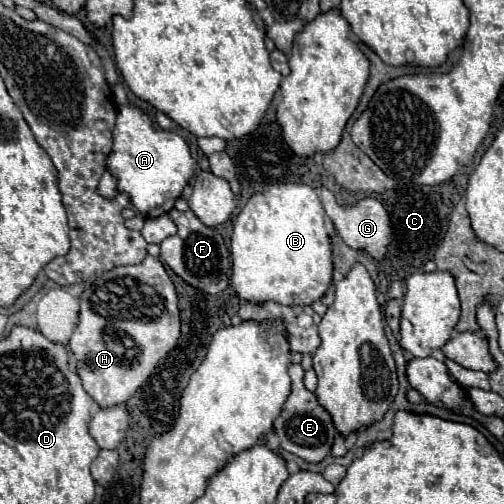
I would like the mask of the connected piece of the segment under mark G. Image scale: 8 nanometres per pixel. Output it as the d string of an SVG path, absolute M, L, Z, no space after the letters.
M321 188L321 200L323 200L323 208L327 212L327 216L331 218L331 222L335 224L337 234L343 238L343 242L353 248L353 250L361 250L367 256L371 256L373 260L383 260L387 254L387 244L391 244L393 240L393 230L391 230L391 220L389 214L385 210L385 206L375 200L375 198L363 198L353 206L341 206L337 204L335 196Z

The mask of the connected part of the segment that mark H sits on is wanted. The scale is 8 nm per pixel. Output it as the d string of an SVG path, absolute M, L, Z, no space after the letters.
M147 256L137 266L121 266L97 276L81 294L81 312L79 324L67 344L71 354L75 356L75 372L79 374L85 392L101 406L111 408L125 404L137 388L151 376L151 358L155 364L163 360L179 340L181 322L179 322L179 306L175 286L163 268L159 258Z

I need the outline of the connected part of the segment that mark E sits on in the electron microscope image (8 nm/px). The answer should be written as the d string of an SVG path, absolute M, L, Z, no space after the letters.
M291 364L289 376L291 376L291 394L289 394L279 418L275 420L275 432L281 440L283 450L287 450L287 452L311 462L311 464L317 464L329 454L333 440L337 436L337 430L333 426L327 410L323 410L319 406L315 394L303 386L303 367L301 364Z

